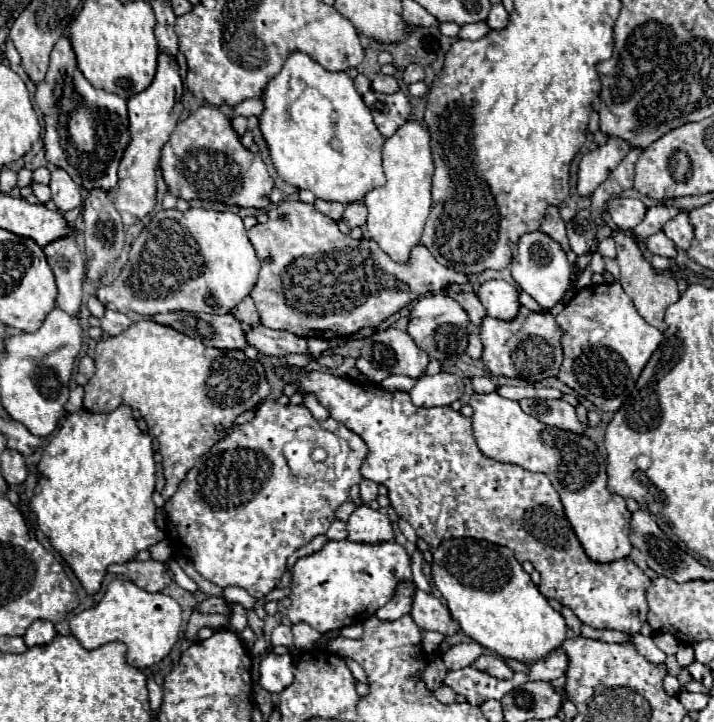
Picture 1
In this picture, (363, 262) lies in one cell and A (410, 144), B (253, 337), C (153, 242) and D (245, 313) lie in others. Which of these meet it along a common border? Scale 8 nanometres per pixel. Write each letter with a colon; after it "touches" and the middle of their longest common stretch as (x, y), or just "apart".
A: touches (387, 254)
B: touches (283, 330)
C: touches (257, 258)
D: touches (255, 308)

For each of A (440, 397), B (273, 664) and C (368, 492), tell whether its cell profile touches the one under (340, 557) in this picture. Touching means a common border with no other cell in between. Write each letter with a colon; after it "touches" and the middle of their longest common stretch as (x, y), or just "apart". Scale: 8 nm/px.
A: apart
B: apart
C: apart

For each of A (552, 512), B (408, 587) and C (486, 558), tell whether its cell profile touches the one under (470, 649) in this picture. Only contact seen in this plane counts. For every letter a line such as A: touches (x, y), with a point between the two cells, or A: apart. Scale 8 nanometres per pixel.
A: apart
B: apart
C: touches (479, 644)

